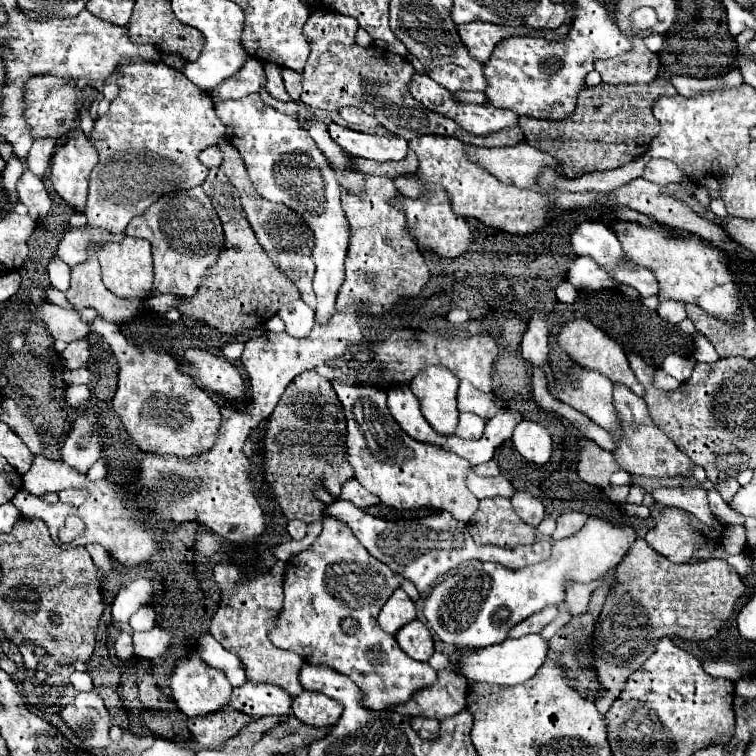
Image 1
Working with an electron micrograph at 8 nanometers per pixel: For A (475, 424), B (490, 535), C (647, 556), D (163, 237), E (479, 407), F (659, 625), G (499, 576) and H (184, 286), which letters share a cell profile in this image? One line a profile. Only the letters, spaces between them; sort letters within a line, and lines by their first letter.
A
B
C F
D H
E
G

